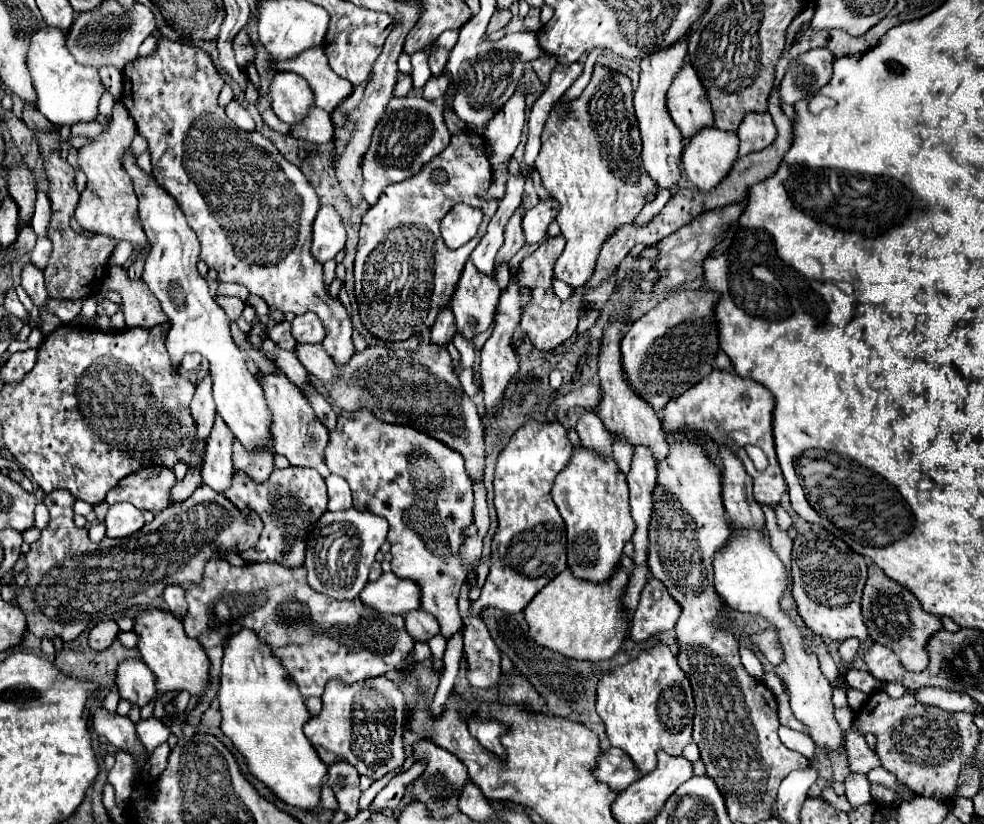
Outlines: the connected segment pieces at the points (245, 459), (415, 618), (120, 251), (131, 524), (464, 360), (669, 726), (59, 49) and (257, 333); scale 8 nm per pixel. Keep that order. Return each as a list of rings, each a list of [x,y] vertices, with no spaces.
[[[234,440],[232,462],[234,462],[236,470],[242,470],[244,474],[248,474],[250,480],[254,480],[258,484],[268,480],[268,476],[274,470],[274,454],[270,450],[248,452],[242,448],[242,444],[238,440]]]
[[[412,610],[408,614],[404,614],[406,620],[406,628],[408,634],[416,640],[416,642],[428,642],[430,638],[434,638],[440,632],[440,626],[436,624],[436,618],[424,610]]]
[[[118,242],[116,244],[116,248],[114,248],[114,262],[116,264],[120,264],[120,266],[124,266],[124,262],[128,260],[128,256],[130,256],[130,250],[132,250],[132,244],[128,244],[128,242]]]
[[[122,502],[110,506],[104,524],[106,524],[108,538],[126,538],[144,526],[144,518],[142,512],[136,510],[132,504]]]
[[[456,336],[456,340],[454,340],[454,346],[458,348],[458,352],[460,352],[460,364],[454,368],[454,374],[456,376],[460,376],[460,372],[462,370],[466,370],[466,368],[472,368],[474,366],[474,362],[476,362],[476,356],[474,356],[474,346],[472,346],[472,342],[464,342],[460,336]]]
[[[654,646],[636,660],[602,676],[598,682],[596,712],[606,726],[610,744],[624,750],[642,776],[656,768],[656,754],[660,750],[670,756],[680,756],[692,740],[692,688],[678,668],[676,656],[666,646]]]
[[[44,26],[32,34],[28,48],[28,72],[32,76],[32,84],[38,96],[36,106],[52,124],[64,126],[68,122],[72,126],[76,122],[96,120],[96,106],[104,92],[98,70],[92,66],[82,66],[70,56],[64,32],[60,28]]]
[[[256,316],[256,318],[252,320],[252,330],[246,332],[246,342],[248,342],[262,358],[266,358],[266,360],[270,360],[272,364],[276,364],[276,362],[274,362],[274,356],[268,354],[268,352],[264,352],[264,348],[262,348],[262,344],[264,344],[266,340],[268,340],[268,332],[266,332],[266,328],[262,326],[260,318]]]

